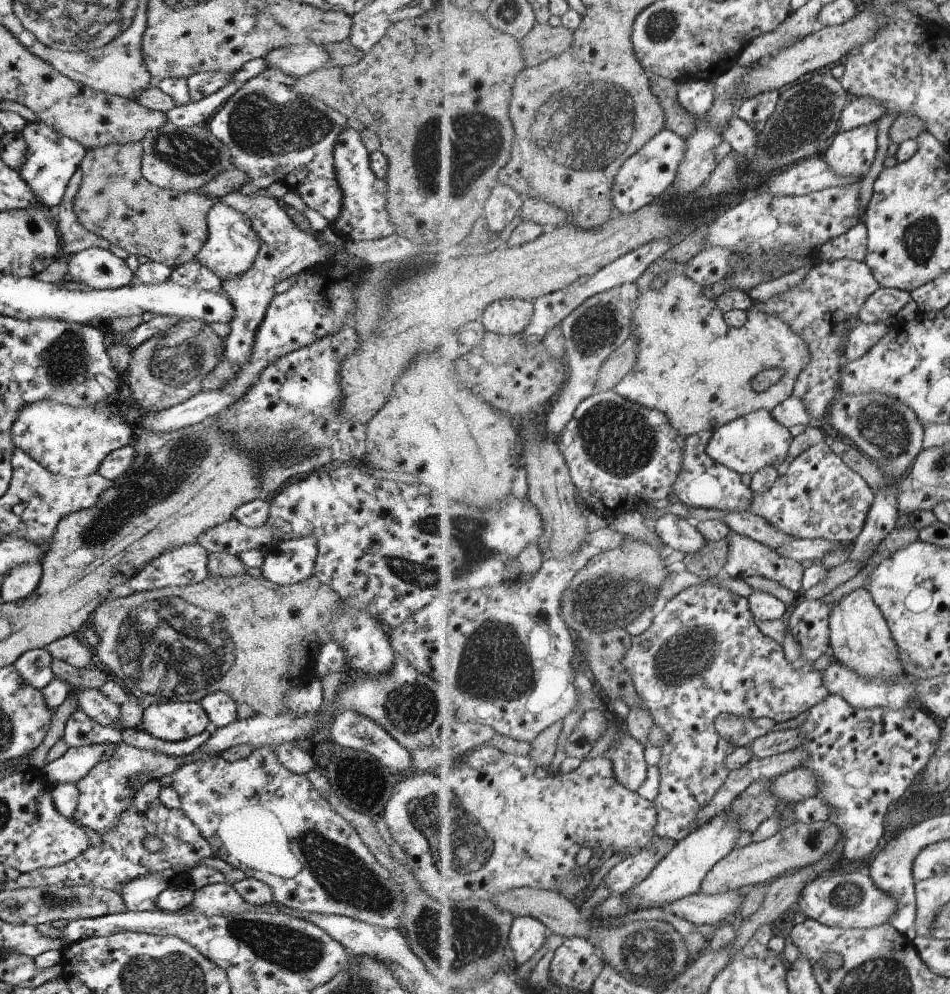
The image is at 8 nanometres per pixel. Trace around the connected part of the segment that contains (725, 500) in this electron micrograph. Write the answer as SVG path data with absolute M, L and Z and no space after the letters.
M701 431L691 435L684 450L684 468L674 485L673 499L695 508L713 508L725 512L747 512L754 503L754 490L743 484L740 474L717 462L708 453L708 444L713 436L712 431Z

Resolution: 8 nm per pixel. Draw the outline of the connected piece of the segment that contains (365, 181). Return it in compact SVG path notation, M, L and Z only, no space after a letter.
M346 127L336 138L333 150L333 168L336 185L341 193L339 214L331 222L335 234L343 240L375 240L394 233L385 212L385 183L378 179L369 166L368 152L361 142L359 132Z

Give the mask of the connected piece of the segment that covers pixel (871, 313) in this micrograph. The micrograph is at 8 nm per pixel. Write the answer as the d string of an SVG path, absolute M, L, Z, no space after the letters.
M881 287L865 302L864 308L860 312L859 321L867 324L892 322L893 318L912 300L910 292Z

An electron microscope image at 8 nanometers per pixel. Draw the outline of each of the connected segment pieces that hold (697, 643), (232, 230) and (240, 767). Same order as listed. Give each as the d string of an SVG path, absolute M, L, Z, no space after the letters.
M704 579L703 582L697 586L691 585L686 589L683 589L678 595L675 595L670 601L666 603L663 610L653 617L652 622L643 633L633 637L632 649L626 654L624 660L626 677L632 678L638 693L642 696L646 702L649 714L653 718L654 725L663 729L669 735L669 739L666 744L661 746L661 759L657 766L660 768L660 787L658 795L655 798L656 807L658 810L658 825L656 828L657 837L667 837L674 841L683 841L687 838L695 829L699 828L698 817L700 813L708 807L716 794L720 792L725 781L728 780L730 770L727 768L727 758L735 752L736 746L733 741L725 739L722 734L717 730L716 718L720 714L732 714L735 717L749 717L756 719L759 717L771 717L776 722L785 722L785 720L791 720L791 718L797 718L799 714L810 711L816 704L823 702L830 694L829 690L824 683L822 675L823 671L817 670L816 666L813 666L813 662L808 661L801 657L797 662L789 662L788 658L785 658L785 652L783 652L783 646L779 646L775 640L765 636L757 624L753 622L754 614L752 613L750 602L747 598L731 592L729 588L725 586L718 586L717 583L713 584Z
M216 200L208 210L206 225L207 240L193 259L210 270L221 282L243 274L252 265L260 247L260 238L249 226L249 219Z
M263 745L254 748L246 759L227 762L220 755L213 755L203 760L181 764L171 774L162 776L159 782L161 787L169 787L175 790L179 797L180 809L185 816L197 827L199 834L209 843L212 856L221 859L233 868L242 870L245 877L253 877L267 884L271 891L271 899L281 909L295 910L305 913L325 913L328 915L341 915L375 925L384 929L400 929L404 920L404 908L407 894L404 888L389 877L385 867L381 866L377 859L369 852L356 830L340 815L332 806L317 795L305 775L296 775L289 772L278 760L271 746Z

